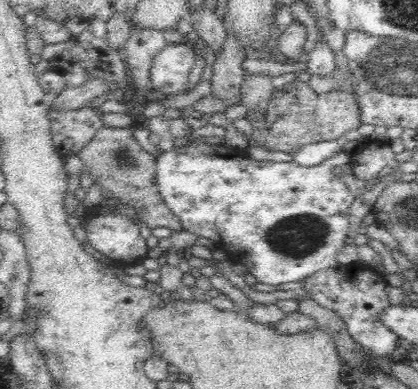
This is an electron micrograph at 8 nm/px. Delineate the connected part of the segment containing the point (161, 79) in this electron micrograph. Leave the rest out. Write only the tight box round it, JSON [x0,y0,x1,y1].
[149,44,195,96]

